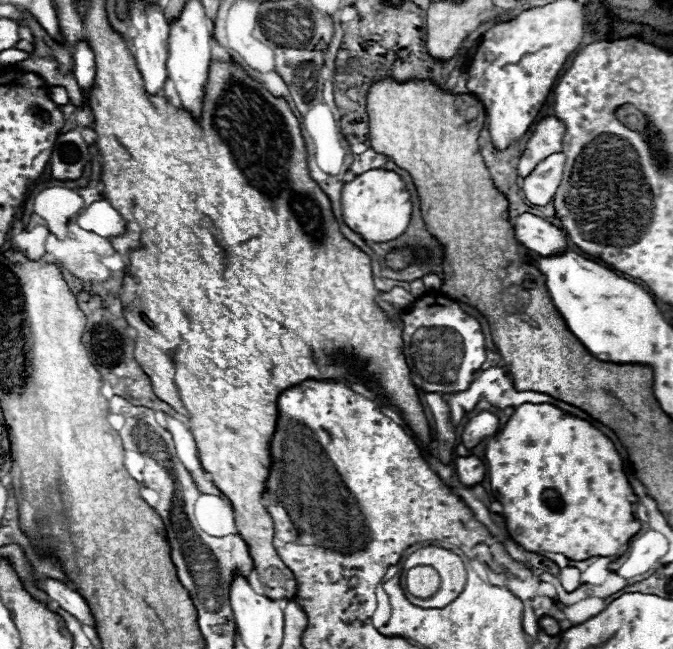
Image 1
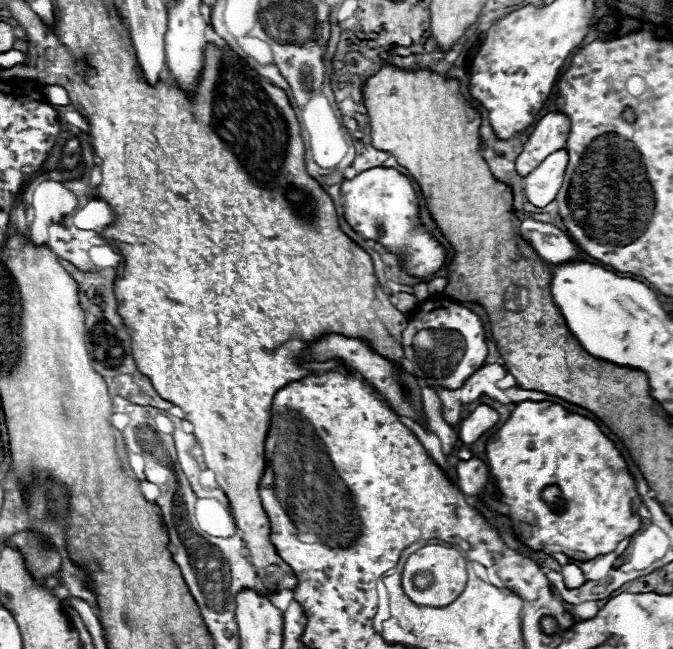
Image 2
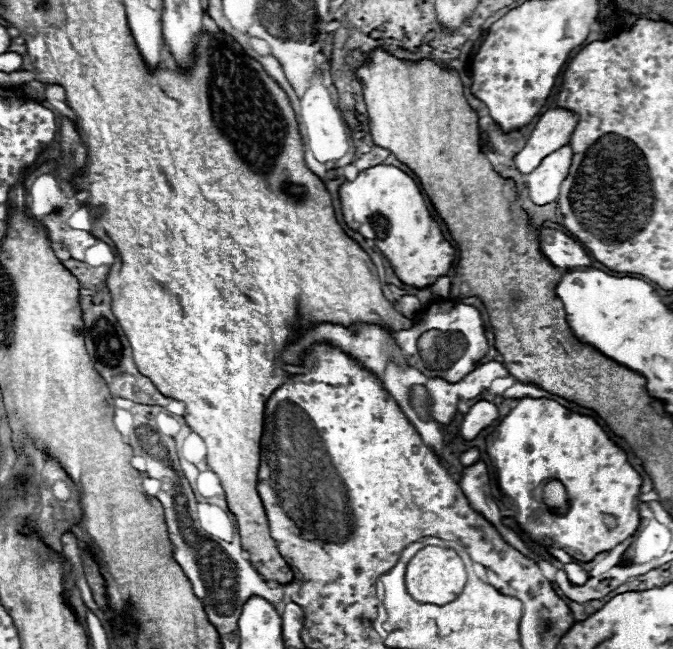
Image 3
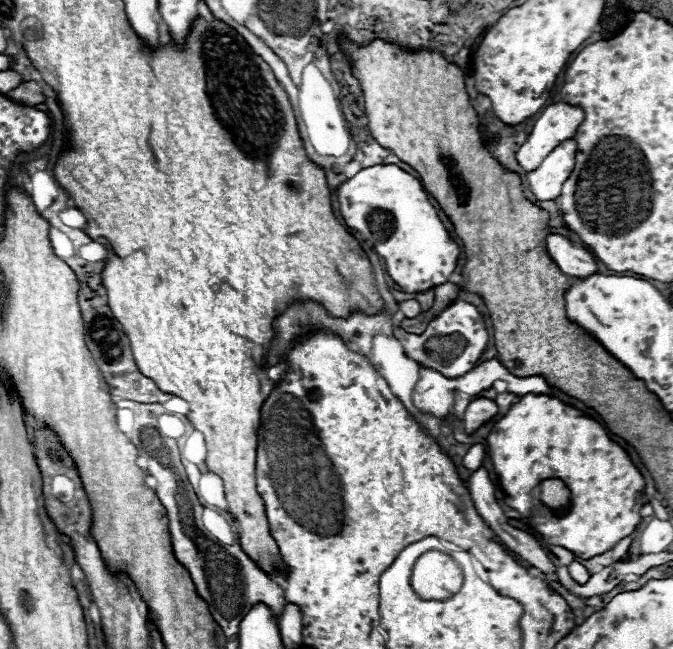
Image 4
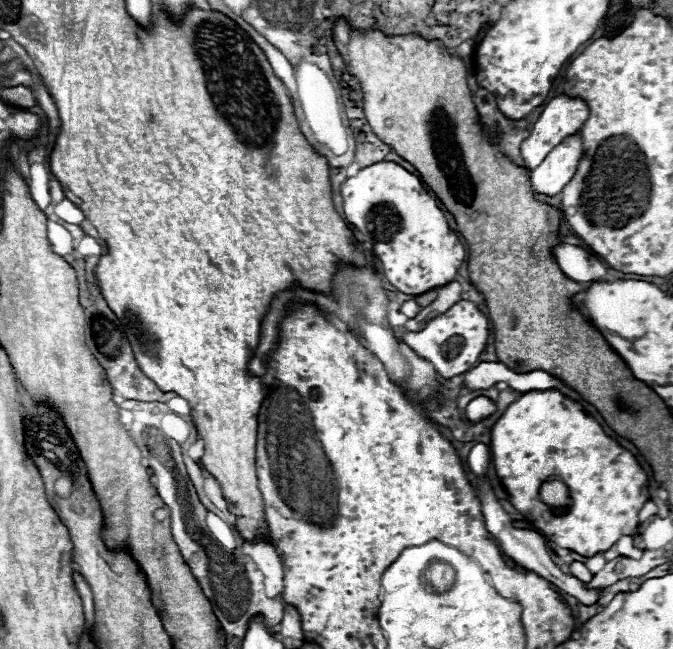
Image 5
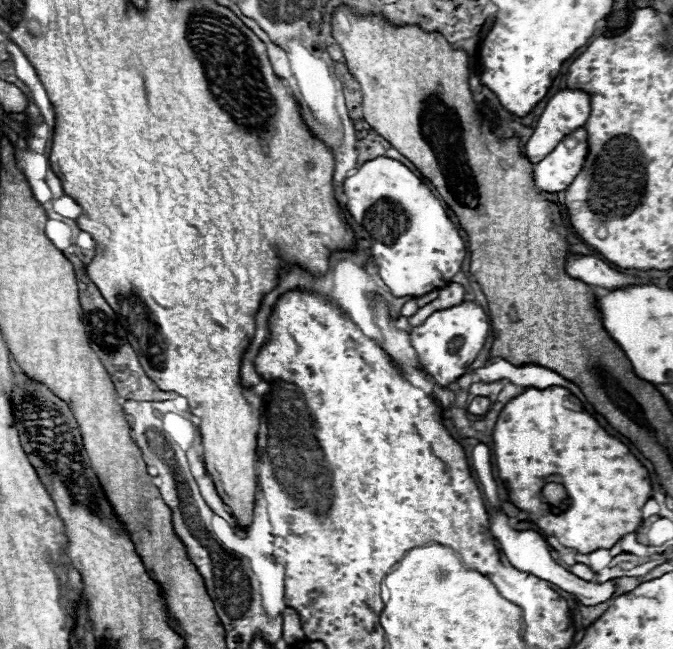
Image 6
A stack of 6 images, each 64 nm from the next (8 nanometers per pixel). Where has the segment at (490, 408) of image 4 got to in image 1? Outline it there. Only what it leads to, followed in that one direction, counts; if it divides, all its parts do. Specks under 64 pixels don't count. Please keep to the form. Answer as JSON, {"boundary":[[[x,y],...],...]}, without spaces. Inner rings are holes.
{"boundary":[[[522,404],[514,408],[514,414],[506,426],[500,432],[498,430],[498,418],[490,412],[480,412],[464,426],[460,438],[462,444],[470,450],[484,438],[492,436],[486,442],[488,478],[492,490],[498,494],[498,502],[504,506],[502,516],[506,520],[508,534],[516,544],[522,544],[522,548],[532,552],[544,550],[564,554],[570,560],[586,560],[592,556],[616,556],[620,546],[640,530],[640,520],[634,516],[638,498],[622,470],[622,458],[616,452],[612,440],[608,440],[590,422],[570,416],[552,404]],[[548,488],[558,492],[564,504],[560,510],[550,510],[544,502],[542,494]]]}

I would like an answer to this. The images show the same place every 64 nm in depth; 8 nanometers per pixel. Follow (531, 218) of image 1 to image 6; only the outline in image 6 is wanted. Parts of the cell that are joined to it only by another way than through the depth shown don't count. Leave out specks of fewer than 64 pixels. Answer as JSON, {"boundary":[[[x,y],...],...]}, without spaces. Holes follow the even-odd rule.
{"boundary":[[[568,254],[566,258],[566,272],[572,278],[584,280],[588,286],[598,286],[598,288],[618,288],[626,284],[638,284],[644,280],[622,276],[620,272],[612,270],[606,262],[602,262],[596,256],[582,256],[582,254]]]}

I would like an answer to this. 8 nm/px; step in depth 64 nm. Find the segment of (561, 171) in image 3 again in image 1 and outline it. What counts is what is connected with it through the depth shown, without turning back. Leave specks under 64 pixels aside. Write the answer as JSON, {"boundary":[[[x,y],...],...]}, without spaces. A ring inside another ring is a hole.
{"boundary":[[[556,152],[542,160],[534,168],[534,172],[522,180],[522,192],[528,198],[528,202],[536,206],[546,206],[554,198],[554,192],[562,180],[564,162],[564,154]]]}

